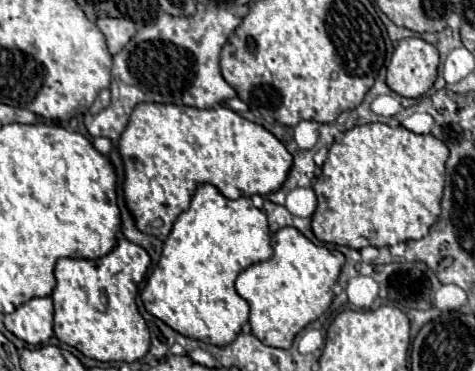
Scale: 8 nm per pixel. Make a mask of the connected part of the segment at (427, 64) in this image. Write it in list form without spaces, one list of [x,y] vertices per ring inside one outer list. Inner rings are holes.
[[[405,38],[387,66],[387,86],[405,98],[419,98],[433,86],[437,68],[439,52],[433,44],[421,38]]]

